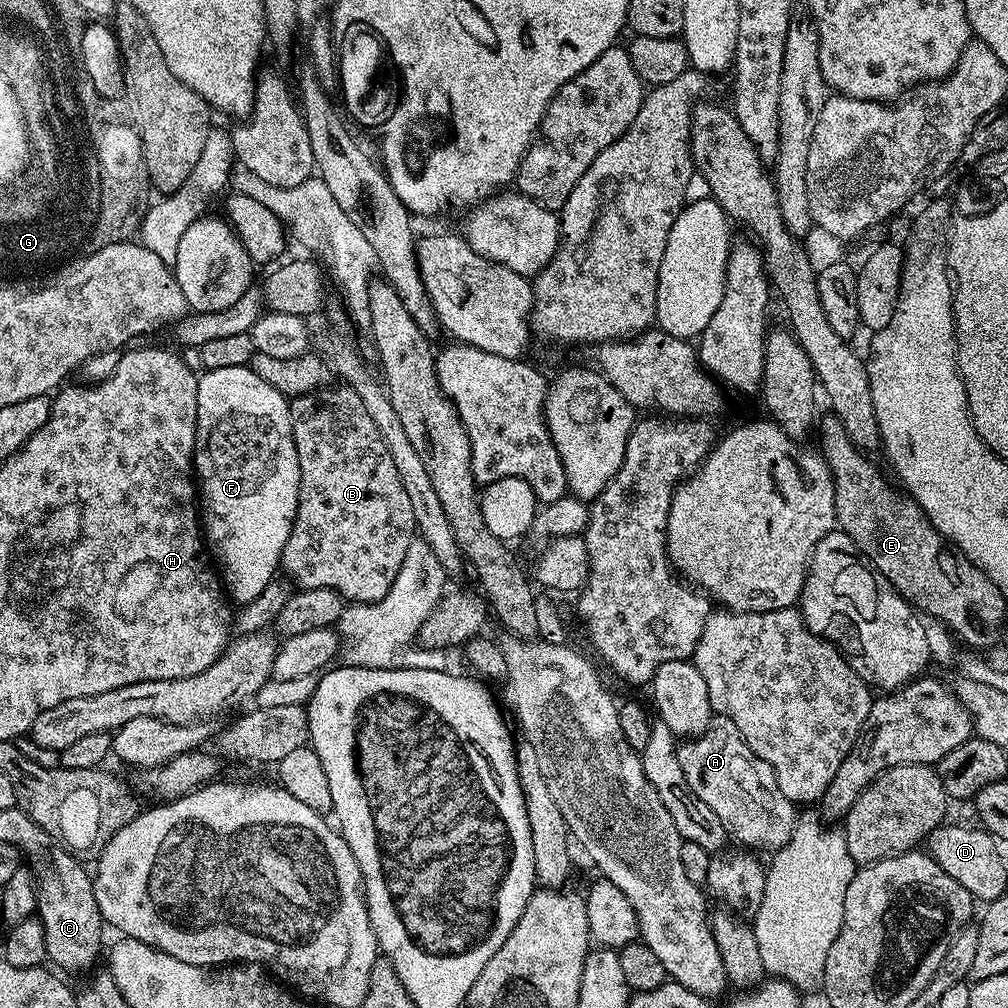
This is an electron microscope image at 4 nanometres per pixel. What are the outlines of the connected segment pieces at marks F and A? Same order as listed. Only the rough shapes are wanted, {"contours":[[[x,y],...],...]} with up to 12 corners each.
{"contours":[[[199,377],[202,532],[237,605],[280,568],[300,471],[288,400]],[[716,716],[679,745],[693,796],[752,850],[790,842],[797,805]]]}

